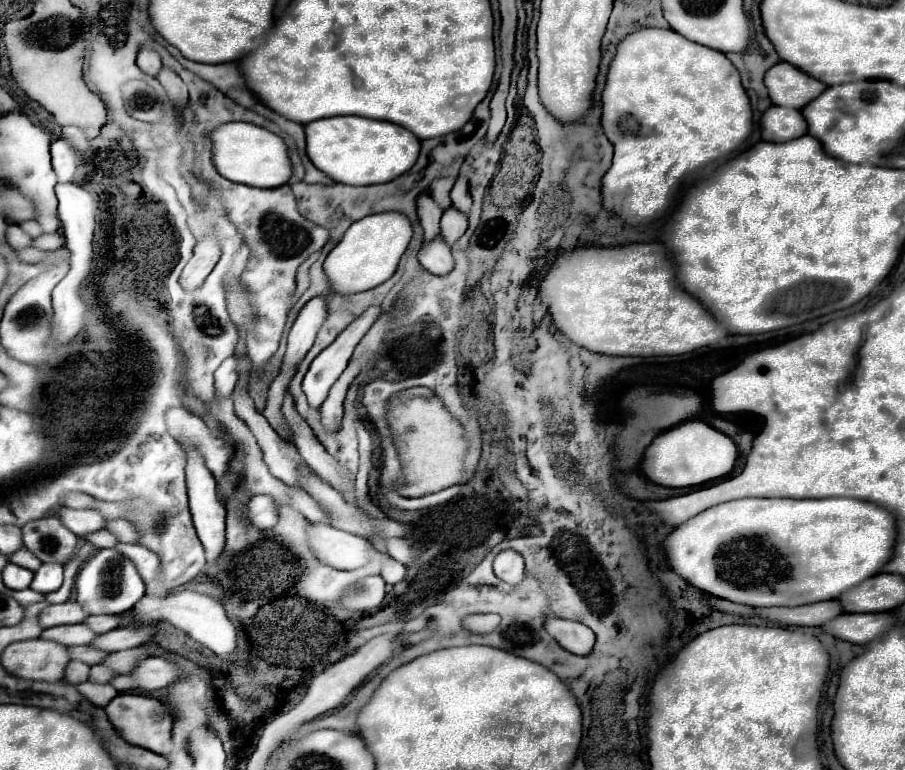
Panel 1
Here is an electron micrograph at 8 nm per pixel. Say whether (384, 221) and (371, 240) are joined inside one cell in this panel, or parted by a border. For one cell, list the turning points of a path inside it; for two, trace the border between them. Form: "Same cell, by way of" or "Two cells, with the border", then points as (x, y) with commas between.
Same cell, by way of (377, 231)

